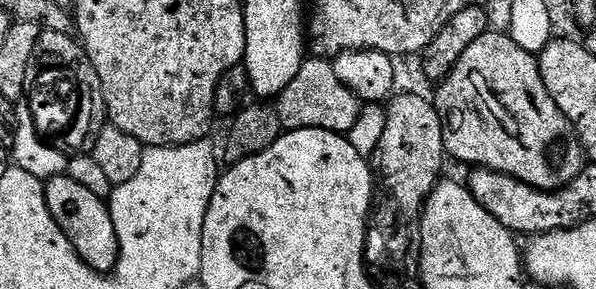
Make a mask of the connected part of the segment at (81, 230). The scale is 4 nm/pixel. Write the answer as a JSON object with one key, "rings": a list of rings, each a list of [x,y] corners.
{"rings":[[[67,173],[56,175],[43,184],[44,200],[50,209],[50,217],[66,233],[70,245],[82,257],[86,265],[90,265],[93,272],[108,273],[116,266],[118,249],[118,233],[114,229],[112,220],[112,208],[105,200],[90,193],[81,182],[74,181],[74,178]]]}

